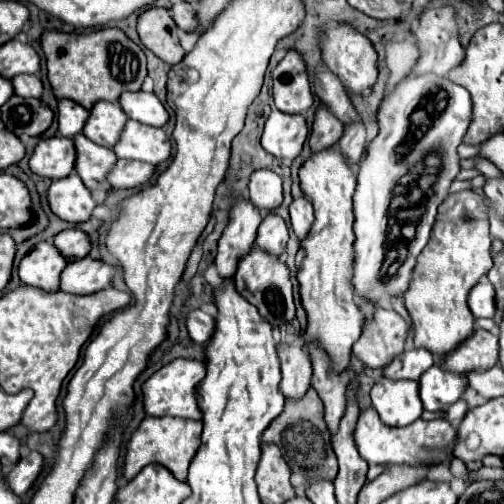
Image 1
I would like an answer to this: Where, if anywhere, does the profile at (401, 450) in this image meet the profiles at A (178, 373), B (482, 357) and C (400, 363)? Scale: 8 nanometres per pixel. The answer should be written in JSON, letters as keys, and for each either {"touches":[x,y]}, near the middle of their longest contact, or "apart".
{"A":"apart","B":"apart","C":"apart"}

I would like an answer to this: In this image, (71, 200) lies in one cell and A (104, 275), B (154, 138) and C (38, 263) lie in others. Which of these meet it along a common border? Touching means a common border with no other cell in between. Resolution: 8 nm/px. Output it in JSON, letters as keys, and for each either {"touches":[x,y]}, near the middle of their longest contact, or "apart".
{"A":"apart","B":"apart","C":"apart"}

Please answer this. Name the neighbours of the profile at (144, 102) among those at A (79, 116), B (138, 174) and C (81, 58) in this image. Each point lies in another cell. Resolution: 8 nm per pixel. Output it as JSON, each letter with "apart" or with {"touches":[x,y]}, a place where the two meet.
{"A":"apart","B":"apart","C":{"touches":[126,91]}}

